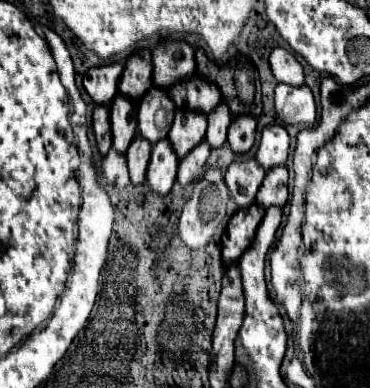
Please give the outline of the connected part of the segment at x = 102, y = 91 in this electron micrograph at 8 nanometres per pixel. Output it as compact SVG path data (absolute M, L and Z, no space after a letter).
M108 63L88 69L88 73L84 75L84 89L96 105L110 105L110 101L118 93L118 79L122 75L122 69L122 63Z

